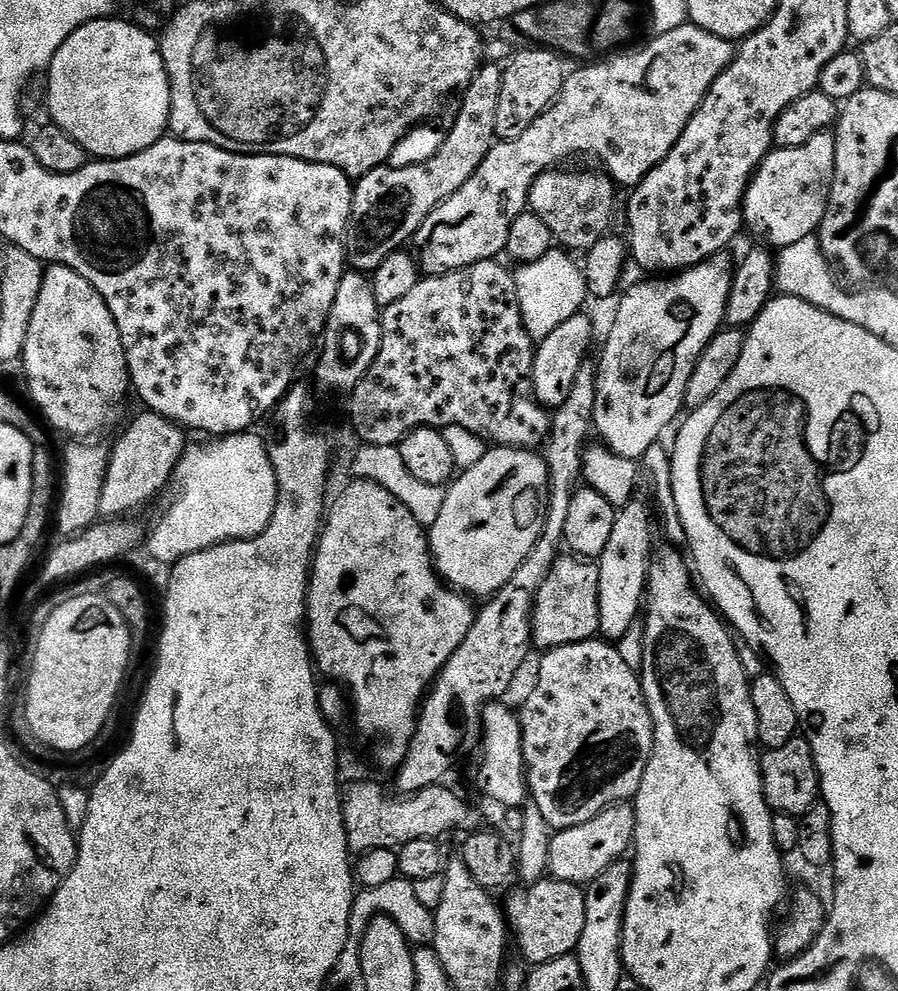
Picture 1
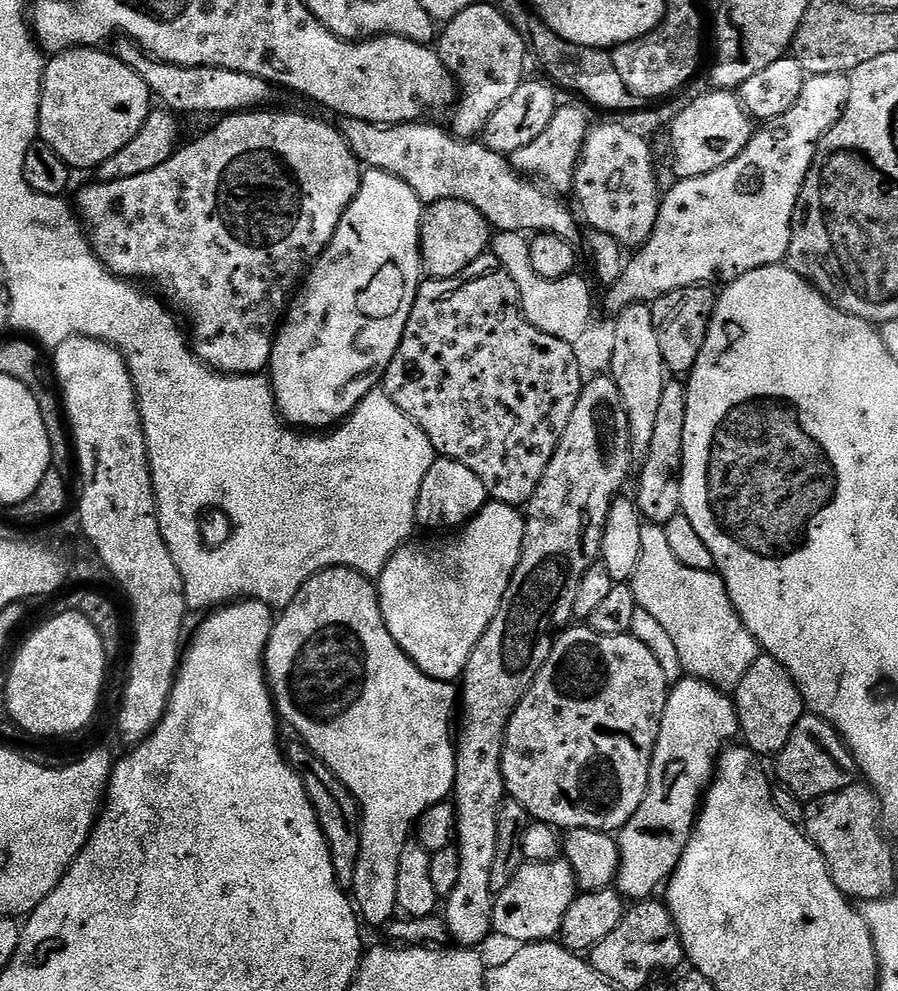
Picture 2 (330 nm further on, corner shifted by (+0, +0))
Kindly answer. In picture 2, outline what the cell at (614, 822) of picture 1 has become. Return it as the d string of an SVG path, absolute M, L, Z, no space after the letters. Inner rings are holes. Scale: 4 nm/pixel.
M561 858L550 862L524 863L514 874L514 882L506 890L495 893L492 906L492 930L498 937L517 940L517 945L552 942L560 935L562 918L570 910L570 902L578 895L574 870Z

